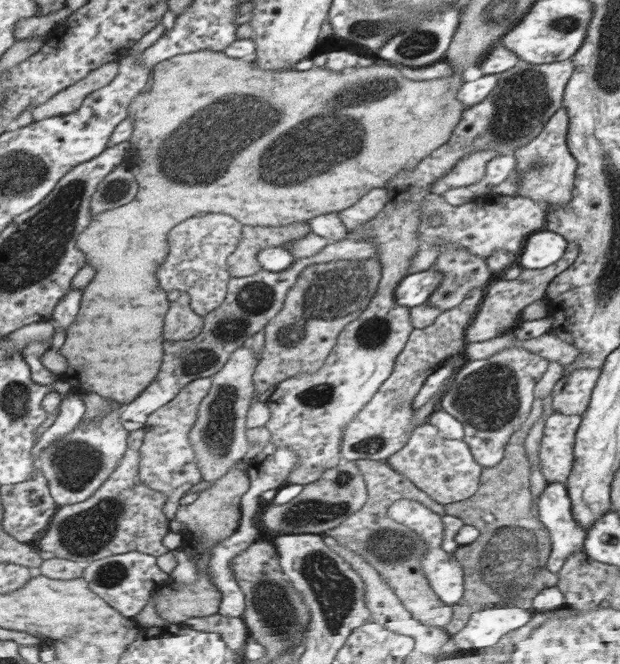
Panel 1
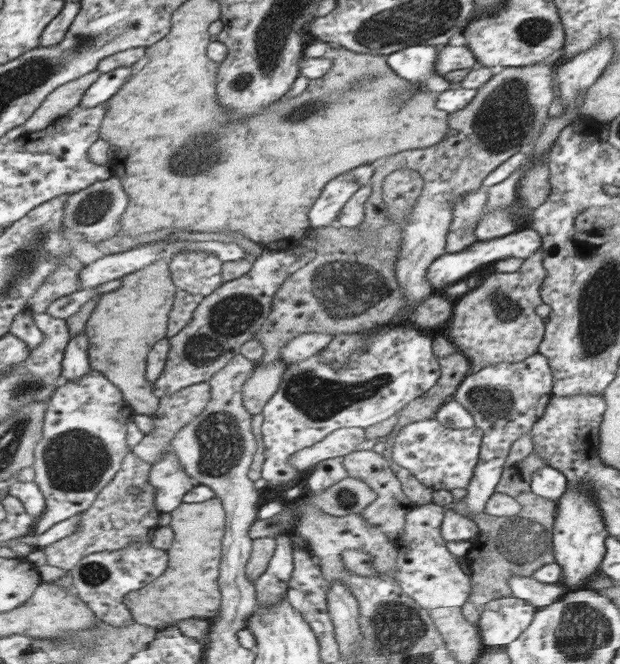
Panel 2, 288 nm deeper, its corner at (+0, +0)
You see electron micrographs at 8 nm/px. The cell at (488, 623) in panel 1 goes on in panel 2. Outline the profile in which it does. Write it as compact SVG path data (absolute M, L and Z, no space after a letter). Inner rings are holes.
M503 598L485 604L479 622L479 638L483 646L507 646L517 640L519 634L533 622L537 608L519 600L519 598Z

